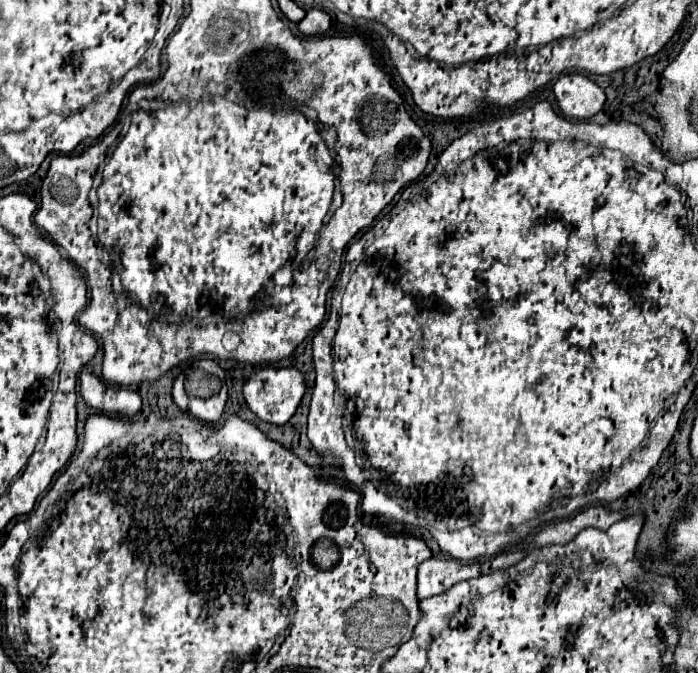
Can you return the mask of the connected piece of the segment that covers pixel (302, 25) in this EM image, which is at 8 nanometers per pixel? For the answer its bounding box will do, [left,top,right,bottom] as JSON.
[298,9,330,37]

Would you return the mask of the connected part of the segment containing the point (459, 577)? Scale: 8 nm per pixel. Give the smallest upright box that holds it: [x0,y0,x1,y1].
[418,559,480,599]

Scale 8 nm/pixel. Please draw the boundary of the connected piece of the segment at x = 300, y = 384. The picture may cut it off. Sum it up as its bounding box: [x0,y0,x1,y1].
[242,367,306,425]

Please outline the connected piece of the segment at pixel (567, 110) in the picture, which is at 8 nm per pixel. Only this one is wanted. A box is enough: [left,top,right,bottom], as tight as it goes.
[552,75,604,119]

